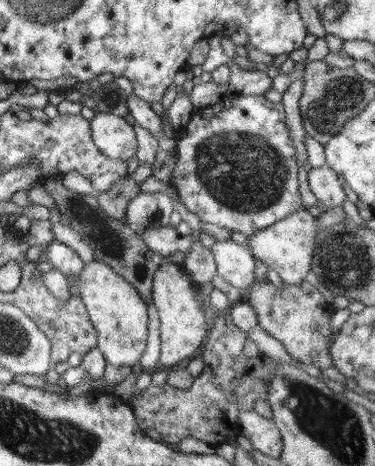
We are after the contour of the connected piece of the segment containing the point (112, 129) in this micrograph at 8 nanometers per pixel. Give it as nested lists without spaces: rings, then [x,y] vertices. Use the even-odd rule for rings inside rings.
[[[96,112],[90,128],[96,148],[108,158],[127,162],[136,154],[138,143],[134,127],[124,117]]]

